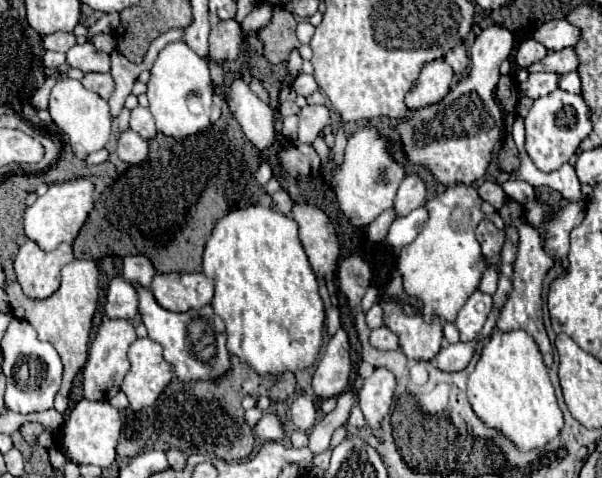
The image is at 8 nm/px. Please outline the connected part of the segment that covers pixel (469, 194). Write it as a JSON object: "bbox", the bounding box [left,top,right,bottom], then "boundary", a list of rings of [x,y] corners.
{"bbox":[398,184,490,322],"boundary":[[[462,184],[448,188],[438,198],[432,198],[426,202],[430,218],[422,226],[422,232],[398,254],[398,270],[404,278],[404,290],[408,296],[414,296],[422,302],[426,322],[430,322],[432,316],[454,322],[458,310],[478,290],[484,270],[490,268],[474,234],[480,220],[484,220],[480,202],[482,200],[476,188],[466,188]]]}

